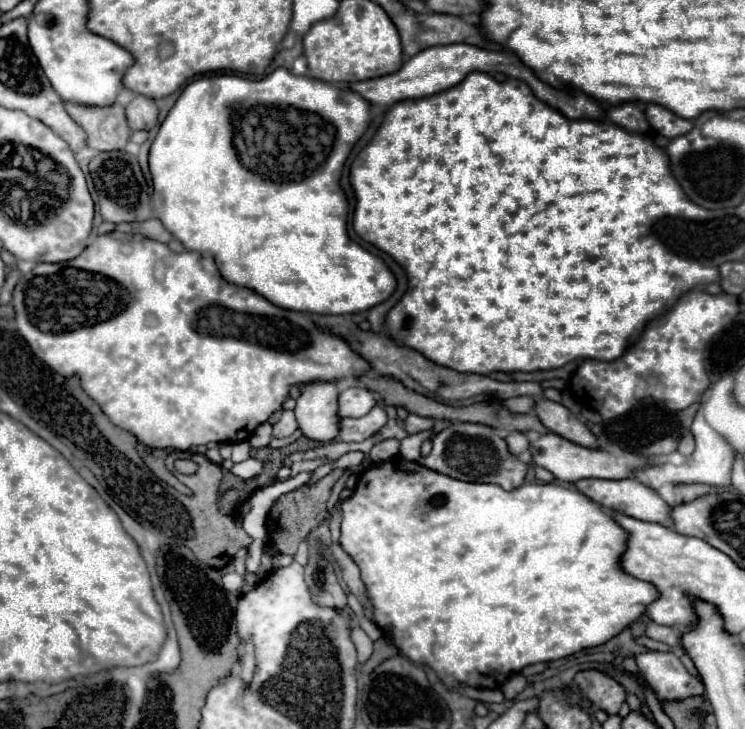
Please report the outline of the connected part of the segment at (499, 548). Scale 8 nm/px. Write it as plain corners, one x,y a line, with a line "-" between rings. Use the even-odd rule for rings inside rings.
395,457
391,461
377,463
359,475
353,495
341,503
341,513
341,547
361,569
361,579
367,585
367,595
375,607
375,621
381,627
391,627
389,637
405,657
415,663
425,663
433,667
439,679
451,689
455,689
459,683
471,687
499,689
507,681
507,677
519,673
527,665
561,659
581,649
603,645
619,635
633,621
637,621
645,613
647,605
657,601
659,597
659,591
653,583
635,579
621,567
621,557
627,551
629,533
613,519
611,511
603,509
599,503
591,501
571,487
561,487
553,483
523,483
513,491
503,491
499,485
459,481
431,471
415,461

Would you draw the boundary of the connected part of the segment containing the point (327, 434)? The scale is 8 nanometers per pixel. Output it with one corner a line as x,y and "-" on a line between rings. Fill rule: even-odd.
309,383
301,385
295,417
301,433
307,439
329,443
339,435
341,417
337,415
337,385
335,383

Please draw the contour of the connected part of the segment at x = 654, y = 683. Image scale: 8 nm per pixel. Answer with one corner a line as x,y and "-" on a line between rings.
649,651
637,655
639,673
647,679
659,701
675,701
691,695
703,695
703,683
693,677
677,655

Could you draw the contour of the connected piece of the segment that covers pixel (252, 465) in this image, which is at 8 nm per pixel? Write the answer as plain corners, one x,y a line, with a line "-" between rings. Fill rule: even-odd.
245,459
241,463
235,463
231,467
231,473
237,475
237,477
241,477
241,479
251,479
251,477
259,475
261,469
263,469
261,461
257,461
257,459

